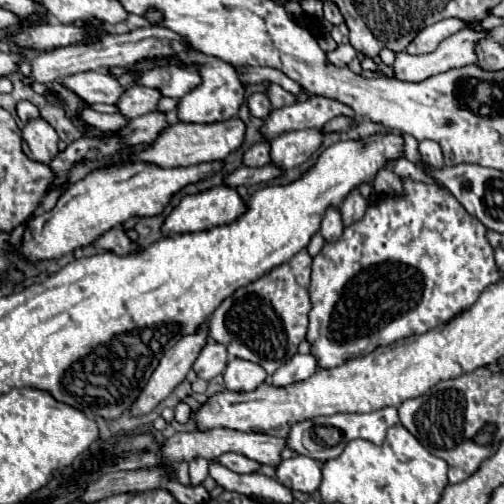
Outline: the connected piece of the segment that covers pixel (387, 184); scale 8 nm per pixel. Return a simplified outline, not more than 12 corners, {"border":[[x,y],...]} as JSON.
{"border":[[391,169],[377,171],[373,187],[377,193],[401,193],[401,177]]}

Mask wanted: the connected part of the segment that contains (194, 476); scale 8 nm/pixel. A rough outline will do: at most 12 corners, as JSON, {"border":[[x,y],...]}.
{"border":[[199,459],[189,463],[193,487],[207,477],[209,461]]}

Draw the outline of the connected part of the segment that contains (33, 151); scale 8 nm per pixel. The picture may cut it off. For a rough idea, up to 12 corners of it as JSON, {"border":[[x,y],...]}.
{"border":[[45,119],[23,127],[29,159],[51,163],[59,137]]}

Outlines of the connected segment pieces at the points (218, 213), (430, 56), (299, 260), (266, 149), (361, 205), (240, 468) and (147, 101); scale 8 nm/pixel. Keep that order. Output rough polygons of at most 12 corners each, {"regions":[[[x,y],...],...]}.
{"regions":[[[219,185],[181,199],[163,231],[197,233],[229,225],[247,203]],[[461,29],[433,53],[397,53],[393,69],[403,81],[477,61],[475,45],[487,31]],[[311,261],[287,263],[213,311],[209,337],[273,375],[305,339]],[[257,143],[245,153],[247,167],[271,163],[271,143]],[[357,189],[341,205],[343,223],[351,225],[361,219],[367,209]],[[225,453],[217,463],[235,473],[257,473],[261,467],[239,453]],[[131,85],[117,103],[129,119],[157,109],[161,91]]]}

